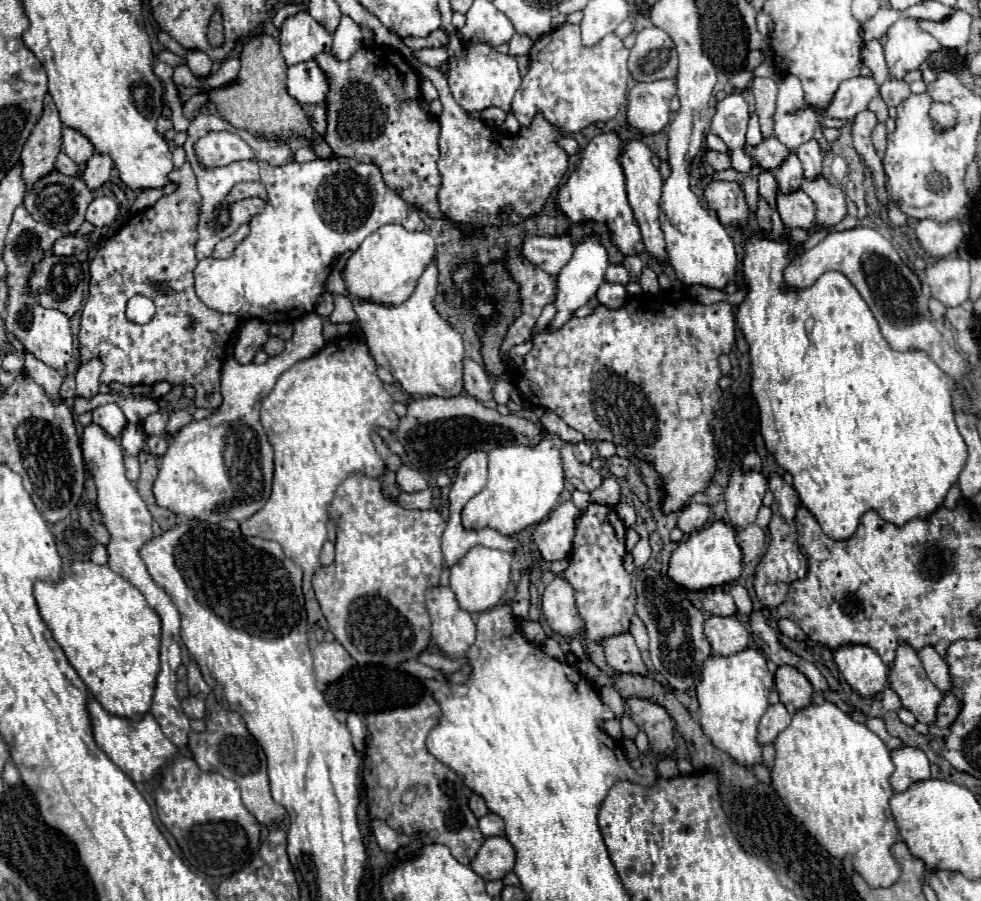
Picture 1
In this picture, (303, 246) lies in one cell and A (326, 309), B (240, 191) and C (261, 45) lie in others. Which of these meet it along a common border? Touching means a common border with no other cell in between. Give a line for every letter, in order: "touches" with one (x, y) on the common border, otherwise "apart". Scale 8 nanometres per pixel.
A: touches (317, 301)
B: touches (265, 189)
C: touches (325, 158)

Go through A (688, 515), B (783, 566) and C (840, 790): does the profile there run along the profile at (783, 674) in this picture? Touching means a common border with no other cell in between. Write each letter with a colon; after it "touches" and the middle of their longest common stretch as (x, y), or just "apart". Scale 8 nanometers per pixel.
A: apart
B: apart
C: touches (804, 707)

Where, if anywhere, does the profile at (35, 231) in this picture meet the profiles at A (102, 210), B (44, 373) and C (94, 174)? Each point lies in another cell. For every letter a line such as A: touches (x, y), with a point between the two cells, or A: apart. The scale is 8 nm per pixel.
A: apart
B: touches (35, 355)
C: apart

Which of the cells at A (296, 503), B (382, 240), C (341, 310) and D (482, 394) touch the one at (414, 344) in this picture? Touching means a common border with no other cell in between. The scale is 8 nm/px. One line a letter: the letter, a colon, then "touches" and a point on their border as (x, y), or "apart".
A: touches (370, 353)
B: touches (402, 301)
C: touches (354, 311)
D: touches (462, 373)

